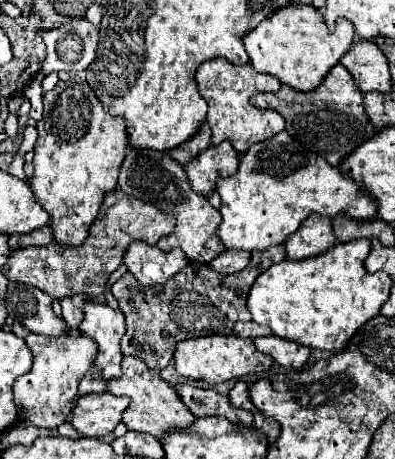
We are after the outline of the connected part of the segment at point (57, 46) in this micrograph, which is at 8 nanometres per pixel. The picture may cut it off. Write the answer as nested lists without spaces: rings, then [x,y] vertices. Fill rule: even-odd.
[[[69,17],[69,25],[59,25],[57,29],[39,29],[45,45],[47,57],[41,65],[41,71],[85,71],[95,55],[99,45],[99,29],[87,17]]]

